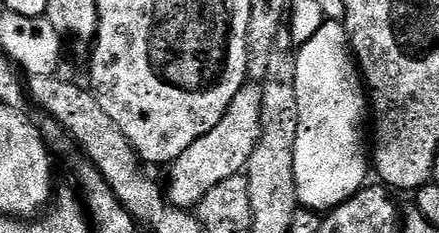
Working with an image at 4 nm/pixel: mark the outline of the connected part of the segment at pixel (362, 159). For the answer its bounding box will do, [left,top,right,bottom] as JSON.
[293,21,369,212]

